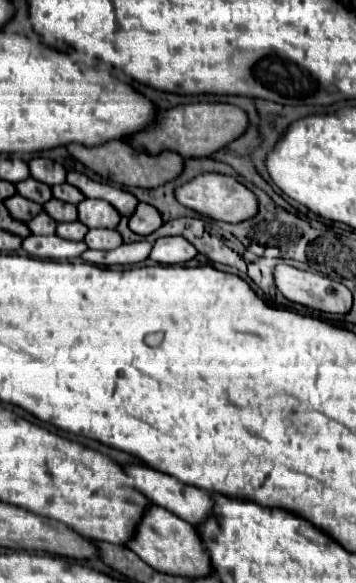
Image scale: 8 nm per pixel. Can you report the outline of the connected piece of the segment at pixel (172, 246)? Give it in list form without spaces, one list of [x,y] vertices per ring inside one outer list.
[[[163,237],[155,241],[151,259],[161,265],[179,265],[191,261],[197,255],[197,249],[185,241],[185,237]]]

